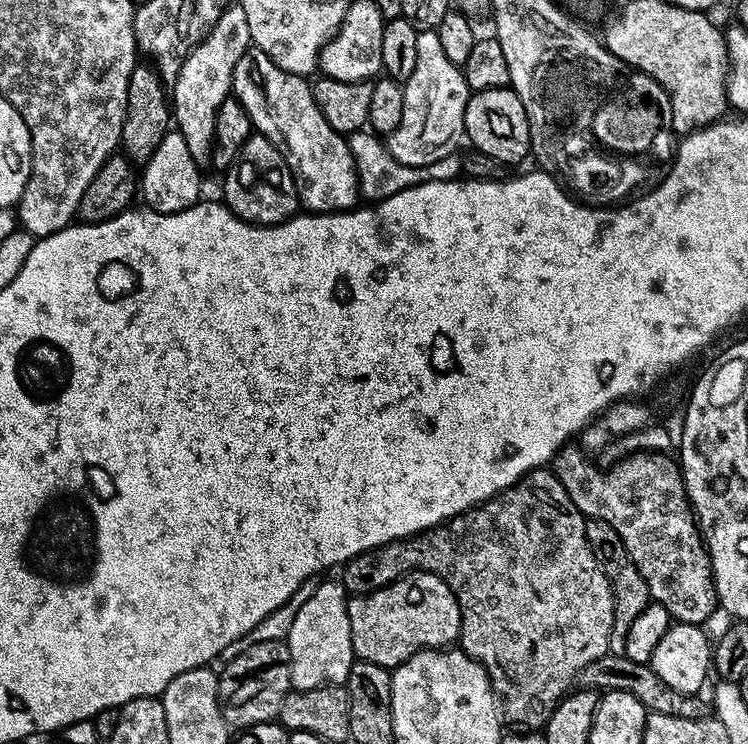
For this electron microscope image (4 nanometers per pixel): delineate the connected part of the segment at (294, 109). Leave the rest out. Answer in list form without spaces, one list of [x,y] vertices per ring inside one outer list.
[[[249,50],[242,58],[238,58],[238,66],[232,79],[231,95],[244,107],[253,129],[259,135],[266,137],[271,144],[282,145],[288,166],[292,169],[292,175],[296,177],[296,194],[300,198],[301,205],[309,213],[350,212],[357,207],[361,199],[360,182],[356,174],[356,163],[350,154],[350,146],[347,139],[336,132],[334,126],[326,122],[326,118],[322,118],[318,102],[314,102],[312,84],[305,77],[282,70],[274,62],[270,62],[270,58],[264,52]]]

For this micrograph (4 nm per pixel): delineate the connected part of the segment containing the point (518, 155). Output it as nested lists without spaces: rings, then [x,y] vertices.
[[[511,87],[472,92],[464,115],[464,134],[467,143],[472,143],[471,147],[475,151],[490,154],[490,158],[498,158],[498,162],[505,166],[529,159],[530,126],[527,125],[526,110]]]

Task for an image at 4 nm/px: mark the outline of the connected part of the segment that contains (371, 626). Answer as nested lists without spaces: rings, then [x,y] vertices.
[[[413,570],[399,580],[348,601],[350,638],[356,660],[397,668],[408,657],[426,648],[455,645],[460,639],[460,607],[446,582],[433,572]]]

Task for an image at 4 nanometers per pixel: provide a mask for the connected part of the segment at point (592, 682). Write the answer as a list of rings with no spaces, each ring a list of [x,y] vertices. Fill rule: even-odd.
[[[609,654],[602,658],[594,658],[590,666],[582,666],[582,670],[578,670],[574,684],[577,689],[595,690],[600,694],[606,692],[634,694],[634,698],[638,698],[638,702],[642,702],[642,706],[648,709],[649,713],[657,712],[660,715],[694,720],[707,717],[710,712],[710,704],[707,699],[699,700],[701,698],[699,695],[673,690],[672,687],[666,686],[666,682],[662,682],[662,678],[658,678],[651,664],[630,662],[630,658],[623,655]]]

